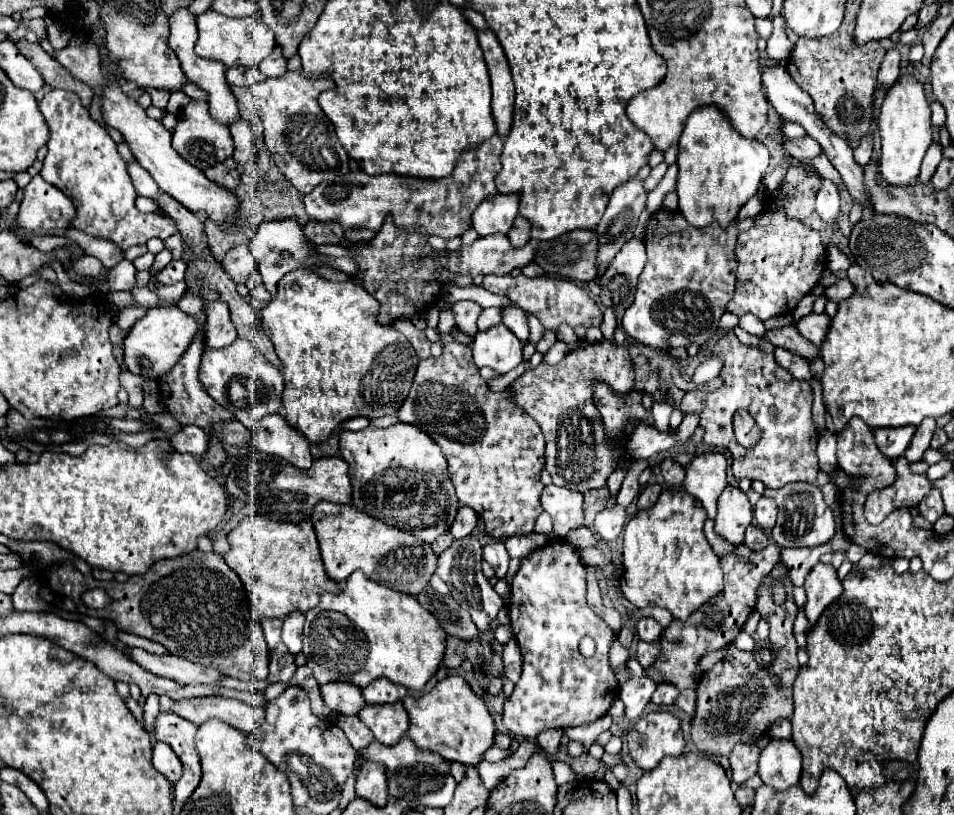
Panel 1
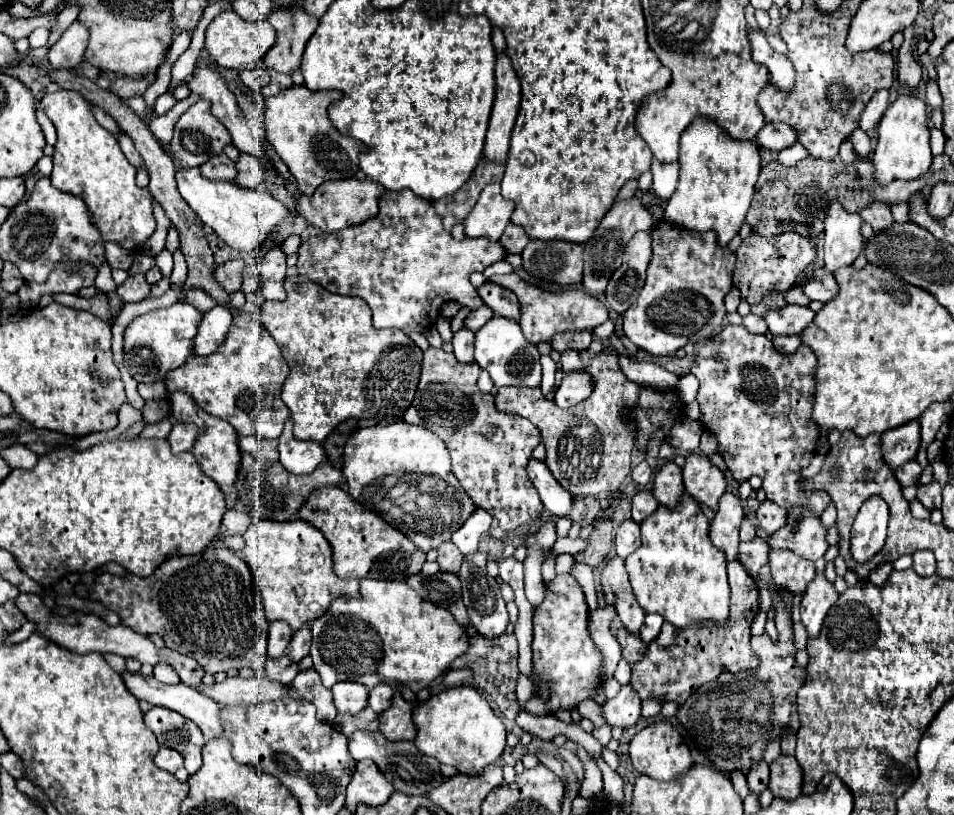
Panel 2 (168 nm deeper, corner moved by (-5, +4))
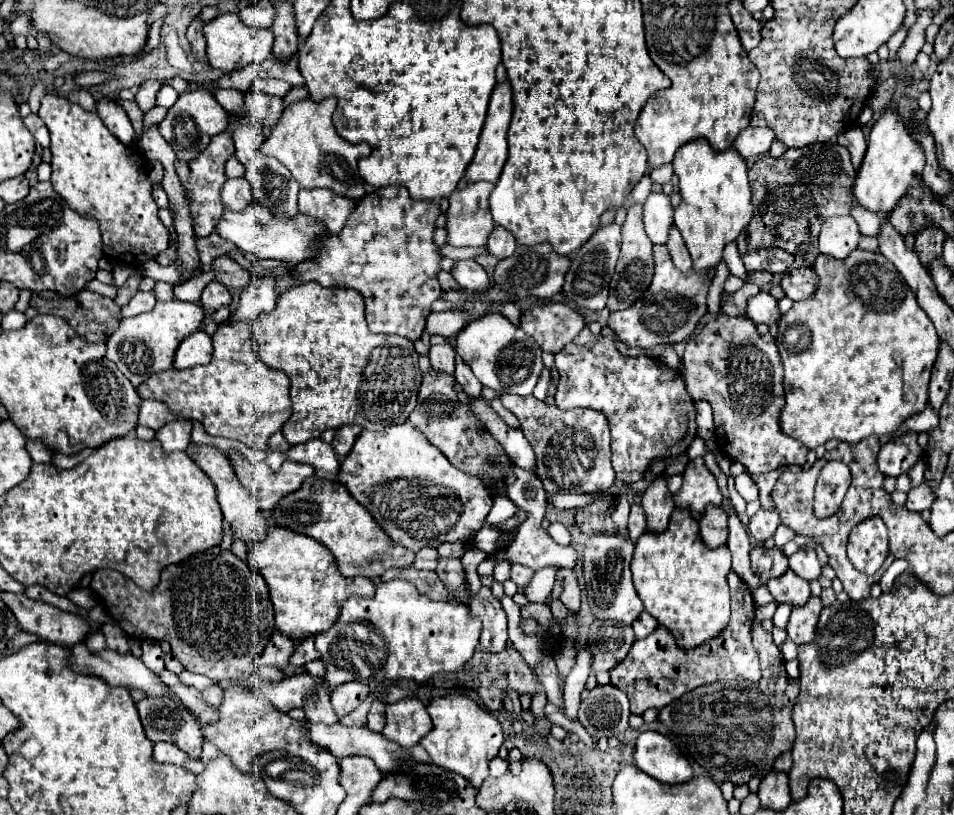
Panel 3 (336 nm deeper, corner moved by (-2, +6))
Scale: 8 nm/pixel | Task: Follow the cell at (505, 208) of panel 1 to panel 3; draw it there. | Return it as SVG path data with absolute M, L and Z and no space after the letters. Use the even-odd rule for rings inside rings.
M474 182L462 190L452 192L448 198L448 214L446 214L446 230L450 246L484 246L488 234L494 228L494 220L490 214L490 192L494 184L490 182Z

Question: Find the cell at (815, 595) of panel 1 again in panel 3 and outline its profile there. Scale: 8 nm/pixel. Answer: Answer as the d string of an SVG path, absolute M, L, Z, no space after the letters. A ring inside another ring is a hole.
M810 598L808 604L794 608L786 626L788 632L788 640L792 640L796 646L800 644L808 644L814 640L816 634L816 624L818 624L818 616L822 610L822 602L820 598Z

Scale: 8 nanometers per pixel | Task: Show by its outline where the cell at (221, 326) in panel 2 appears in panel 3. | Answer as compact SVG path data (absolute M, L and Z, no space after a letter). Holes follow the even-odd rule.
M198 330L178 346L174 368L184 370L192 366L202 366L202 364L208 364L210 358L212 358L212 338L206 332Z

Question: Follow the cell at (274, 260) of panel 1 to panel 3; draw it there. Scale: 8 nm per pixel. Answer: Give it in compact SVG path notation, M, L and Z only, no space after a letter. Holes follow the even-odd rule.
M268 276L260 280L252 280L244 288L240 304L232 312L232 320L254 324L260 314L266 314L276 306L276 300L278 300L278 294L274 290L274 280L270 280Z

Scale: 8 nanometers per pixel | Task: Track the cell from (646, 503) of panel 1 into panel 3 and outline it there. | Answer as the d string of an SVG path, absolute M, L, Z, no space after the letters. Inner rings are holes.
M634 504L630 510L630 518L628 518L628 532L630 532L630 540L636 542L644 532L646 532L646 524L644 524L644 510Z

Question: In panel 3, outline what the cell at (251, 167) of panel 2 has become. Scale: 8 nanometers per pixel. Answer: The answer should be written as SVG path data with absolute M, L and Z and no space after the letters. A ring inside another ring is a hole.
M230 178L222 188L222 204L228 210L244 210L252 202L252 186L246 178Z

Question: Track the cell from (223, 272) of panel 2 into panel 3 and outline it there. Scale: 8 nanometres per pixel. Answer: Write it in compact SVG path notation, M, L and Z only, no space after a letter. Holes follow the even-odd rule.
M210 282L200 298L200 304L204 308L204 312L216 312L222 306L230 306L232 296L228 292L228 288L224 288L220 282Z

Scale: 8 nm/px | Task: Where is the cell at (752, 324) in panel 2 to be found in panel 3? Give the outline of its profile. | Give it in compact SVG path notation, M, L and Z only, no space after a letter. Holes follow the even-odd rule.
M744 284L738 292L734 292L732 296L726 296L722 294L722 302L720 302L720 310L726 314L726 316L742 316L746 318L746 300L752 296L752 294L758 294L760 288L756 284Z

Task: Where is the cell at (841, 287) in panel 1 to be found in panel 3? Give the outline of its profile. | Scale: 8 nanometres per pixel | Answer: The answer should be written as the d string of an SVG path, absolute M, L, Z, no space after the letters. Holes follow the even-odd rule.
M800 266L800 268L792 268L784 274L782 282L780 282L784 294L790 300L806 300L814 294L816 290L816 274L812 272L810 266Z

